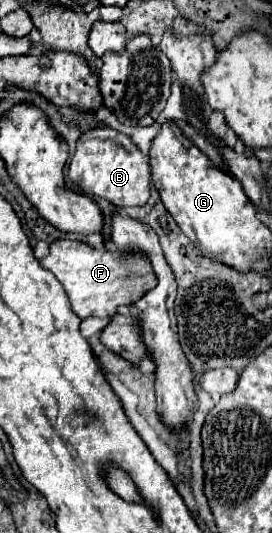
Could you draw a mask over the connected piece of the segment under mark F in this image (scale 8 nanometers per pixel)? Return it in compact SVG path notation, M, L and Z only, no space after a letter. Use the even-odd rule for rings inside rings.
M60 238L50 246L50 256L40 260L40 264L50 270L58 282L64 286L72 312L78 318L86 316L108 316L112 318L118 312L118 306L134 304L144 296L144 292L156 286L156 276L150 260L144 252L128 250L126 254L110 252L108 248L94 248L82 240Z

